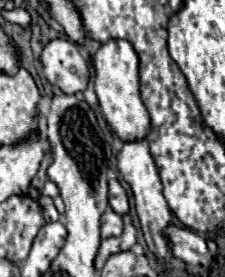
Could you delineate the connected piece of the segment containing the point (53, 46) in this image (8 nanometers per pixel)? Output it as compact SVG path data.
M52 39L44 45L40 61L50 85L58 87L62 93L74 95L86 89L90 77L88 63L76 43Z

